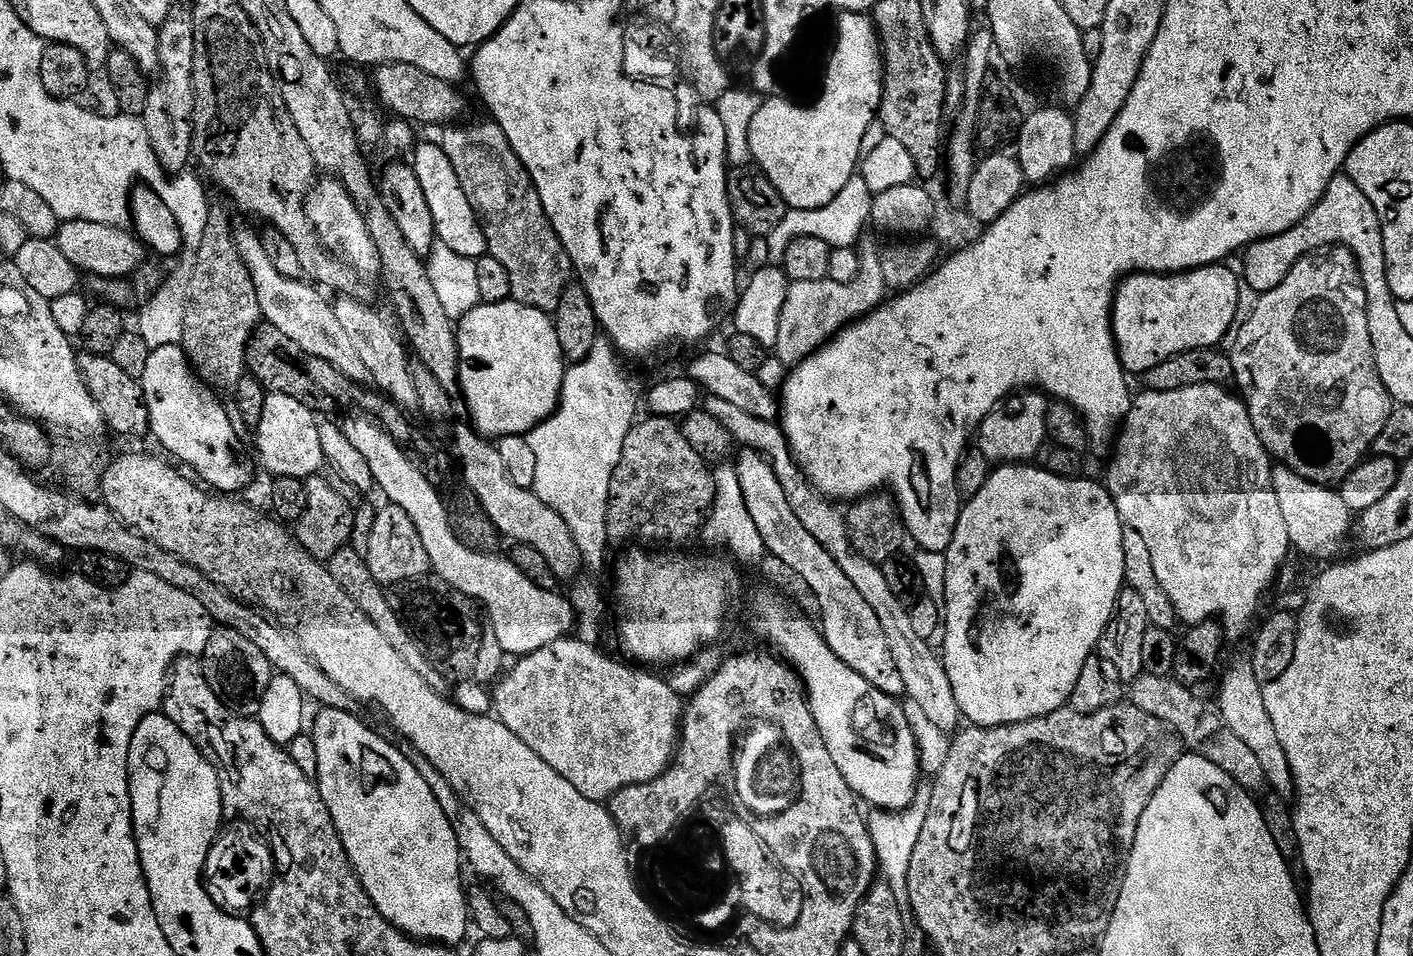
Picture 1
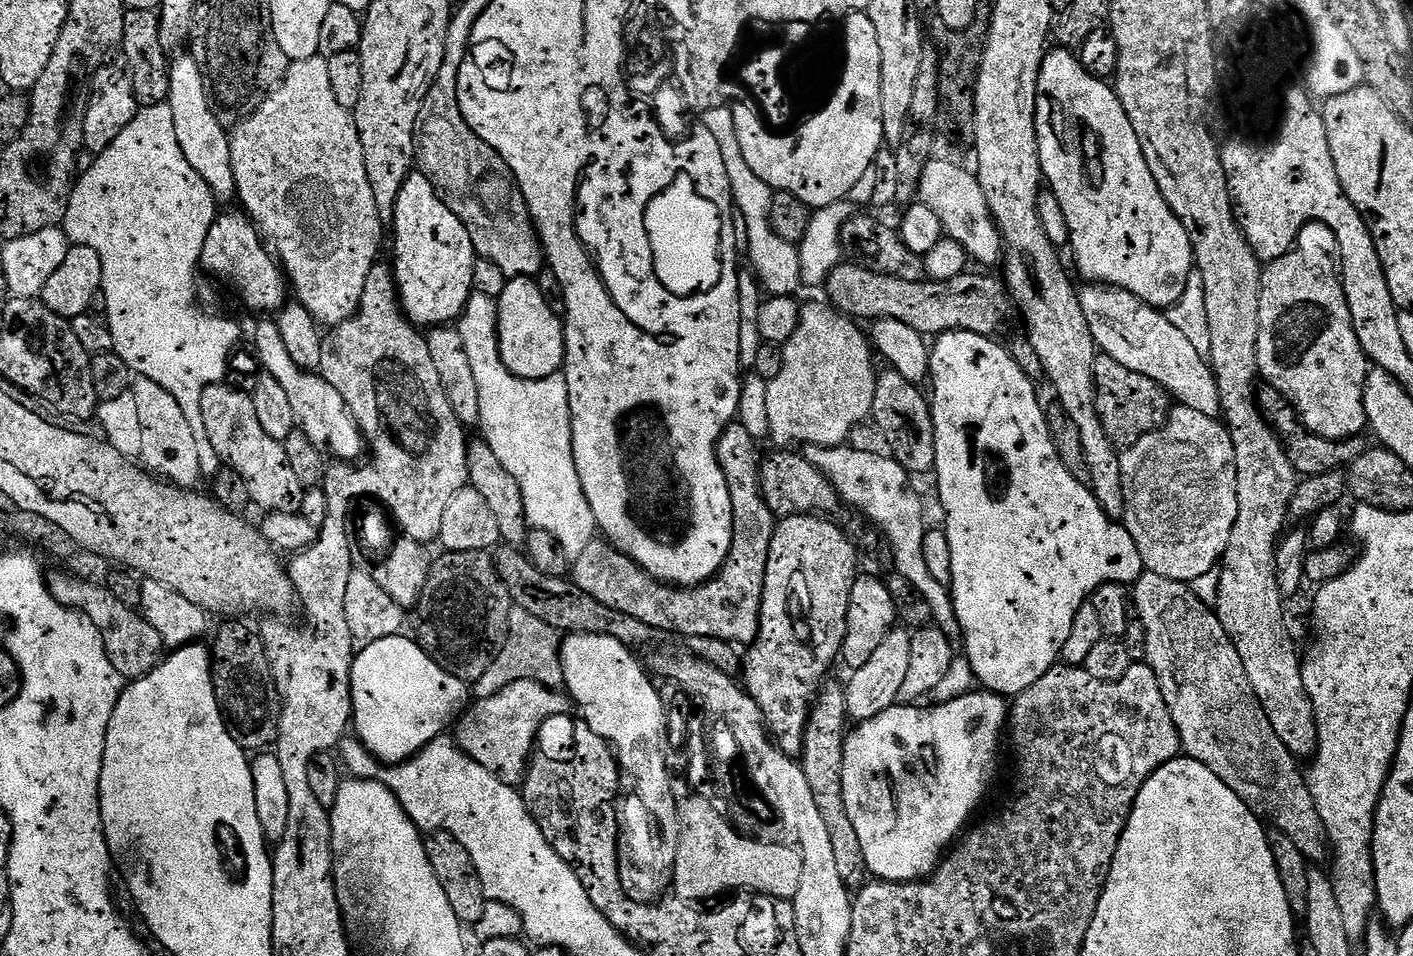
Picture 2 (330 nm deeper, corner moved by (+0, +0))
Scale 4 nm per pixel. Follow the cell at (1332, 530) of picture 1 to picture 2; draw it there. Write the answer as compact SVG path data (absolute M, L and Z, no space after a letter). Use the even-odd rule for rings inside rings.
M1088 282L1079 289L1082 314L1086 314L1086 326L1090 326L1090 334L1094 338L1097 349L1103 355L1114 358L1114 362L1122 362L1126 370L1134 370L1138 374L1146 374L1146 378L1154 378L1158 386L1162 386L1169 397L1177 405L1198 410L1198 414L1219 417L1221 415L1218 386L1212 373L1212 365L1202 354L1194 350L1192 343L1168 320L1167 315L1159 308L1151 308L1134 294L1121 288L1114 288Z

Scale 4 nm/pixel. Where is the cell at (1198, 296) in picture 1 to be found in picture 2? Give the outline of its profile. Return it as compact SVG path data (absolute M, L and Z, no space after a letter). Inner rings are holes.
M1063 46L1053 47L1044 53L1044 61L1038 74L1036 137L1038 138L1040 170L1047 187L1061 203L1062 213L1065 214L1066 224L1069 226L1070 251L1072 250L1072 256L1076 259L1077 270L1085 276L1083 279L1126 290L1137 296L1142 302L1146 302L1151 308L1167 310L1176 304L1183 291L1186 290L1187 278L1194 266L1190 238L1186 234L1182 222L1178 222L1178 218L1170 210L1166 198L1162 198L1162 194L1158 190L1158 182L1154 182L1154 174L1150 174L1150 166L1146 166L1142 146L1138 146L1138 134L1134 134L1134 126L1130 126L1130 118L1126 118L1126 110L1122 110L1122 102L1116 96L1115 87L1111 83L1099 80L1097 76L1091 76L1081 66L1077 53Z

